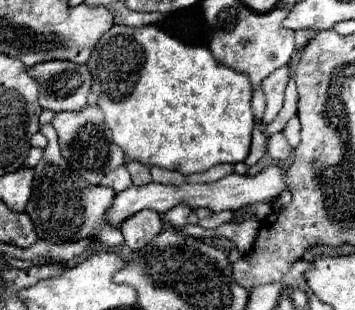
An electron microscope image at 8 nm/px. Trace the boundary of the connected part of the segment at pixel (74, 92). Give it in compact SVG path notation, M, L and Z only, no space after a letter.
M50 60L28 68L28 74L40 82L40 106L44 110L84 110L92 76L84 64Z

